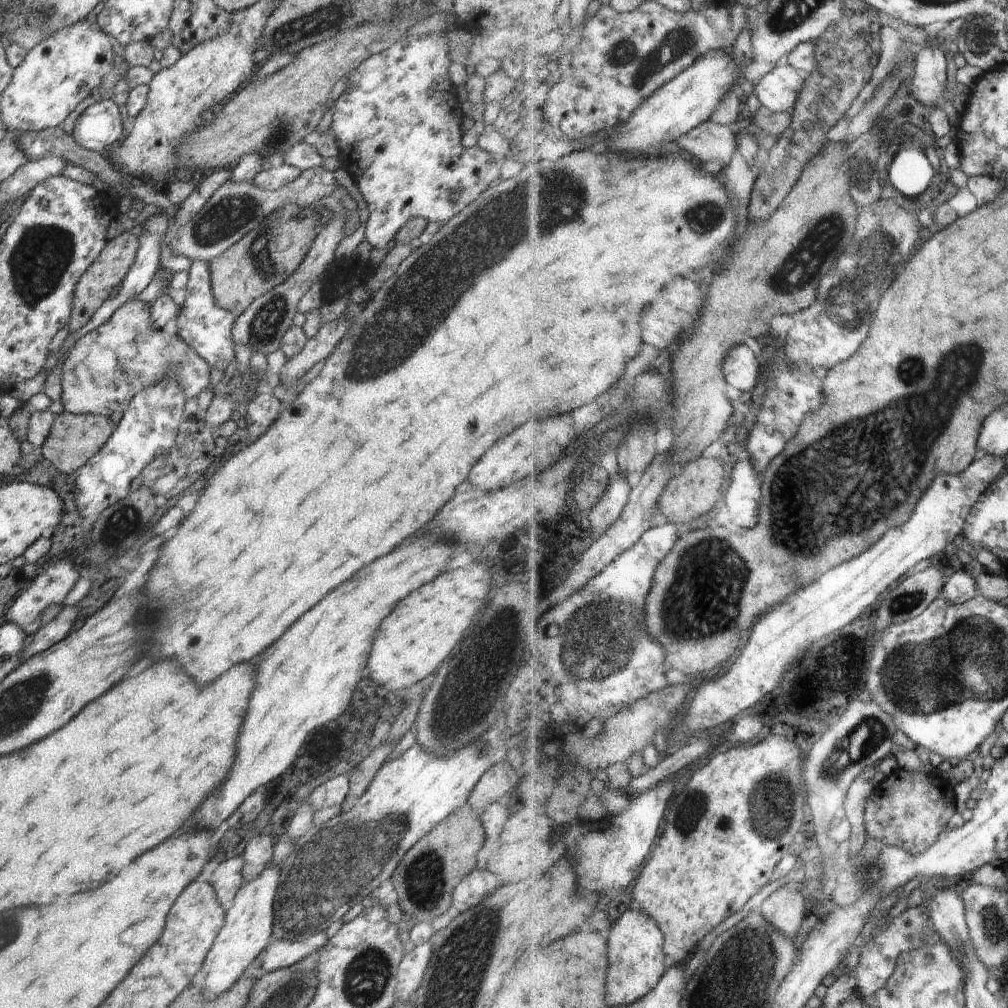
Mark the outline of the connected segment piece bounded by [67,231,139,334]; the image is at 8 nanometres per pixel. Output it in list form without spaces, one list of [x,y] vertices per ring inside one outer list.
[[[125,231],[111,241],[107,241],[106,246],[102,249],[98,258],[86,269],[86,272],[84,272],[80,280],[76,283],[73,296],[74,302],[67,324],[70,333],[76,334],[87,322],[90,322],[92,315],[109,298],[110,292],[118,284],[121,284],[131,264],[134,262],[138,249],[138,237],[131,234],[130,231]]]

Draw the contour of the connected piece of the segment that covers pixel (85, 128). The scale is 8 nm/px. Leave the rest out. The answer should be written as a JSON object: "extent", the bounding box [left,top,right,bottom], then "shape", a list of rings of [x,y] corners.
{"extent":[72,99,123,154],"shape":[[[112,99],[89,106],[78,117],[72,138],[82,148],[102,154],[106,146],[122,138],[123,122],[118,109]]]}

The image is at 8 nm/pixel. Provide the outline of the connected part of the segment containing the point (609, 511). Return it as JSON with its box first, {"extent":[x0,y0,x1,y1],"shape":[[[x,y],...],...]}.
{"extent":[590,470,633,531],"shape":[[[619,470],[611,475],[611,482],[602,501],[590,512],[593,528],[607,531],[623,515],[633,490],[626,475],[620,474]]]}

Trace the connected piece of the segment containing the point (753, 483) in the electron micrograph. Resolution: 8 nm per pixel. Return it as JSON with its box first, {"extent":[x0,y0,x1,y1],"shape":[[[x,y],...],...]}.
{"extent":[728,456,763,528],"shape":[[[751,456],[733,468],[732,486],[728,492],[728,506],[732,508],[734,524],[738,528],[750,528],[758,524],[763,494],[762,480]]]}

